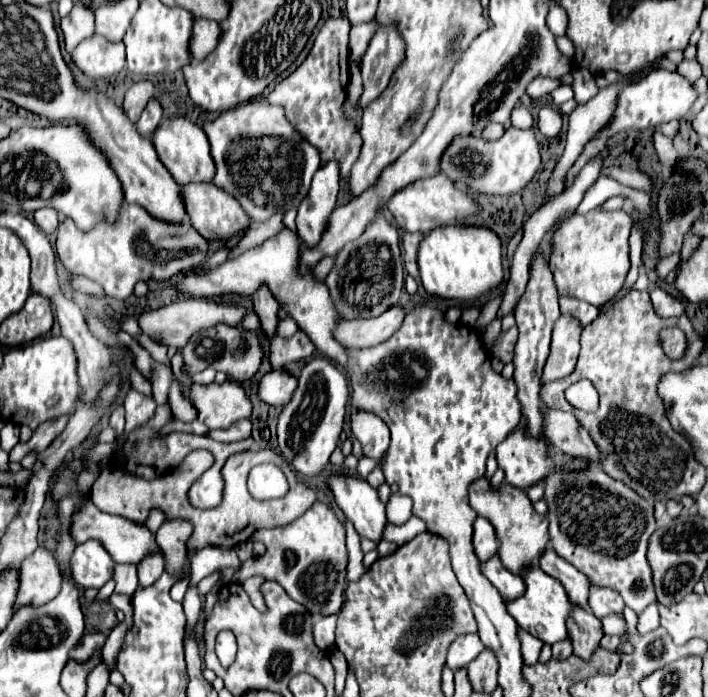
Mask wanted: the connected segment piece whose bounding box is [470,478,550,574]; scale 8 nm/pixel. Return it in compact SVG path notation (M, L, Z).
M478 478L470 488L470 506L478 516L484 516L490 520L490 524L496 528L498 538L498 556L504 564L504 568L510 568L512 572L518 572L540 558L540 554L546 550L550 536L548 536L548 518L540 516L530 498L524 490L512 488L510 484L502 482L500 490L494 490L490 486L490 480Z

